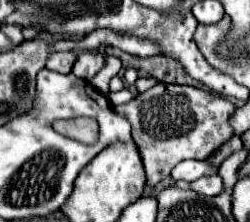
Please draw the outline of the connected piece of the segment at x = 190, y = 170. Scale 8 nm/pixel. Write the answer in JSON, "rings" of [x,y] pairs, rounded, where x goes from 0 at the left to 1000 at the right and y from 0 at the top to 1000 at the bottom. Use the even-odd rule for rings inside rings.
{"rings":[[[740,721],[740,730],[716,730],[716,748],[684,766],[692,811],[748,811],[748,820],[772,820],[820,784],[868,784],[868,757],[844,757],[844,739],[828,739],[820,721],[812,730]]]}

